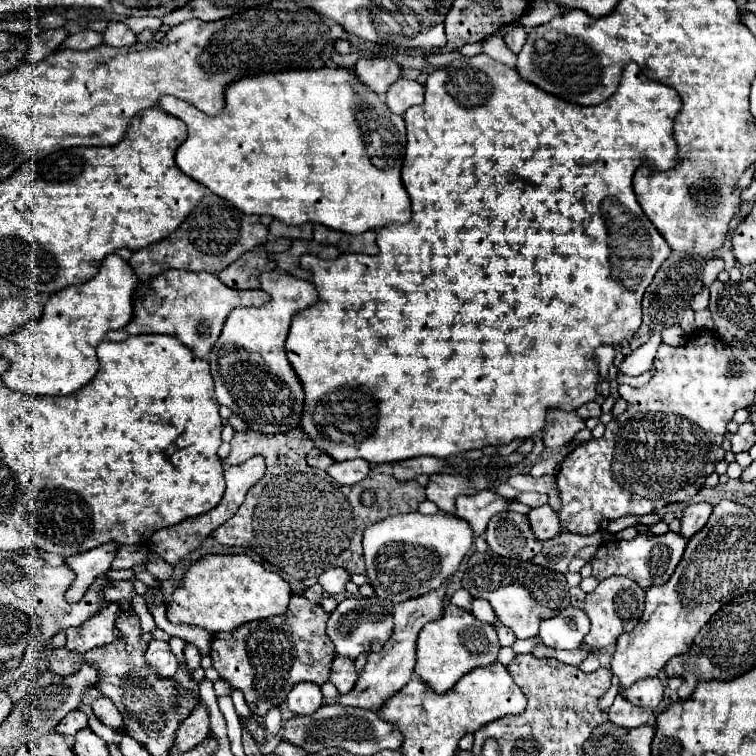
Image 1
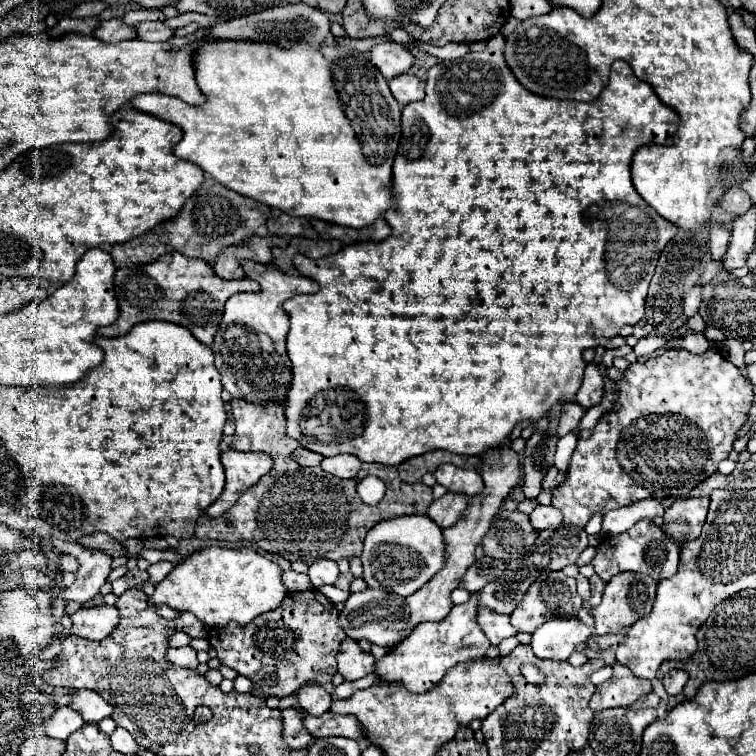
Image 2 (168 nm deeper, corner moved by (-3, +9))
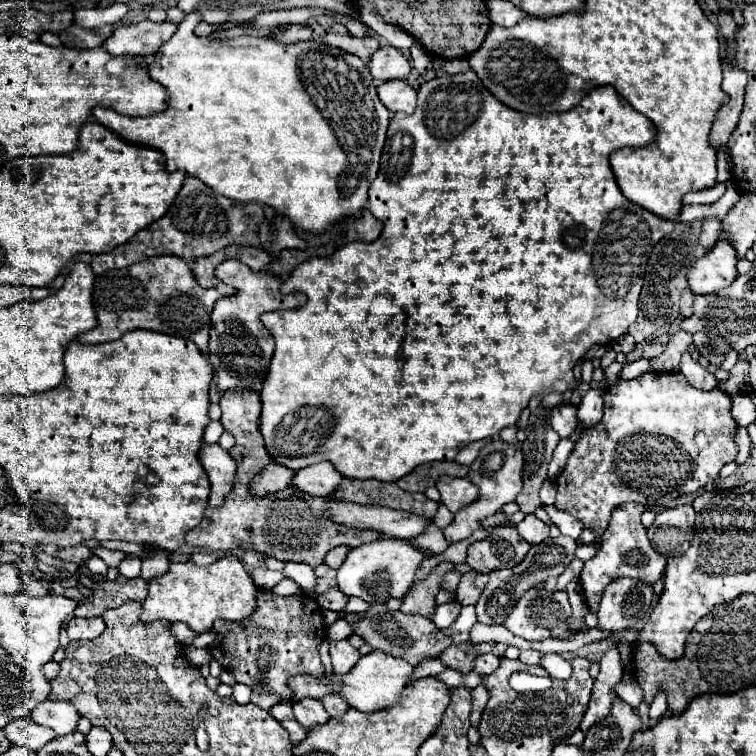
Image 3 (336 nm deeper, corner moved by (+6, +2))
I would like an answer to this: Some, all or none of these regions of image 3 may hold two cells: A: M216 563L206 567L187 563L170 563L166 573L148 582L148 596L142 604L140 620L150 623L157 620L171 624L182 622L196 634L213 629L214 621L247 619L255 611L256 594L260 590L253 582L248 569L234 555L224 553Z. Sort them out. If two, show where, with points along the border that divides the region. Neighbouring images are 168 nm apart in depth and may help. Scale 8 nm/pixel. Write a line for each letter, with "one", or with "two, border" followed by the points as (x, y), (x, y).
A: one

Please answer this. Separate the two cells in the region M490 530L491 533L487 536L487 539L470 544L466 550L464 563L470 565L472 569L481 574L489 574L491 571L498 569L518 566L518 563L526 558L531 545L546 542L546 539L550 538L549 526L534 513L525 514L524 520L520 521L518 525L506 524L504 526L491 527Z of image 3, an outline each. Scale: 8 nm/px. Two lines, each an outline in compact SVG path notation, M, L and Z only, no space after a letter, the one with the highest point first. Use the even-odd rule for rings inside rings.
M534 513L525 514L524 520L515 525L515 529L530 546L546 542L546 539L550 538L549 526Z
M506 524L490 528L487 539L470 544L466 550L466 565L481 574L518 566L531 546L524 541L515 526Z

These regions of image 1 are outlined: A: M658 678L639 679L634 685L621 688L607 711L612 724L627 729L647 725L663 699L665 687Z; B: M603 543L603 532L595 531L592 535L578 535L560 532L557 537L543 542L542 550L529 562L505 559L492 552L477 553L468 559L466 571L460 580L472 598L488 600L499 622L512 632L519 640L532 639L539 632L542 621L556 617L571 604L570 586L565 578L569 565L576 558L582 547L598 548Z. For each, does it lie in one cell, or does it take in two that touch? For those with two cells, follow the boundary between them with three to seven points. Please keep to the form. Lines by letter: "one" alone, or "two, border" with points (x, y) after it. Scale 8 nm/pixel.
A: two, border (619, 693), (633, 704), (653, 710)
B: two, border (528, 562), (548, 567), (564, 574)

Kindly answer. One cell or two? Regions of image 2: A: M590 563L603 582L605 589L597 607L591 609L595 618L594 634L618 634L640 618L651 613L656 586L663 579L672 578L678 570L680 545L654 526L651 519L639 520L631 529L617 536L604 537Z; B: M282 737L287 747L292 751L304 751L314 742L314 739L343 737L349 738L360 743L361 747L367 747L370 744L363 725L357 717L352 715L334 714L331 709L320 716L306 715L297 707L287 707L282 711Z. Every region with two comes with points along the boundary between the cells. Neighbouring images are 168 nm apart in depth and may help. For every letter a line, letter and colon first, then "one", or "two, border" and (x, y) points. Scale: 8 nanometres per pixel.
A: two, border (657, 582), (650, 575), (639, 571), (625, 570), (619, 571), (605, 583)
B: two, border (305, 714), (301, 719), (302, 726), (313, 739)

